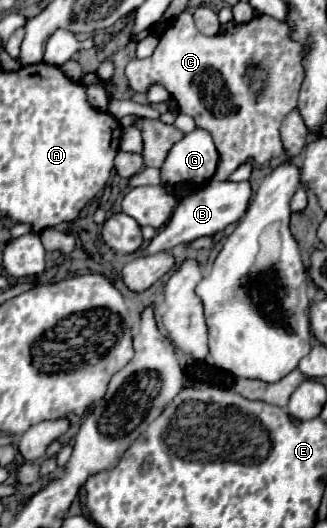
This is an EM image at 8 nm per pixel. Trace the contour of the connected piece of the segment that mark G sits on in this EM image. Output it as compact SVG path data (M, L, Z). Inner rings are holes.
M197 130L197 134L187 134L185 140L171 148L165 164L161 166L163 186L167 190L173 190L177 184L201 188L211 180L217 160L219 154L209 132Z

